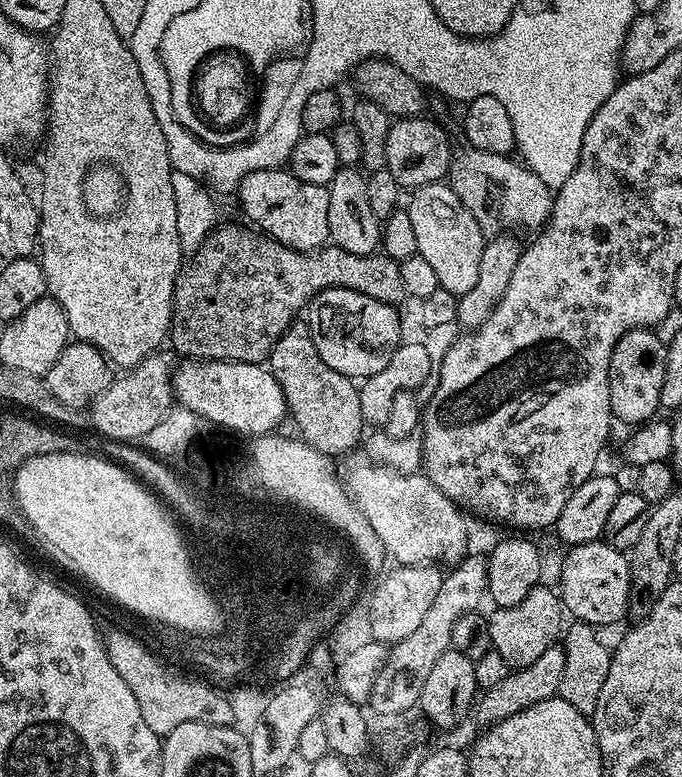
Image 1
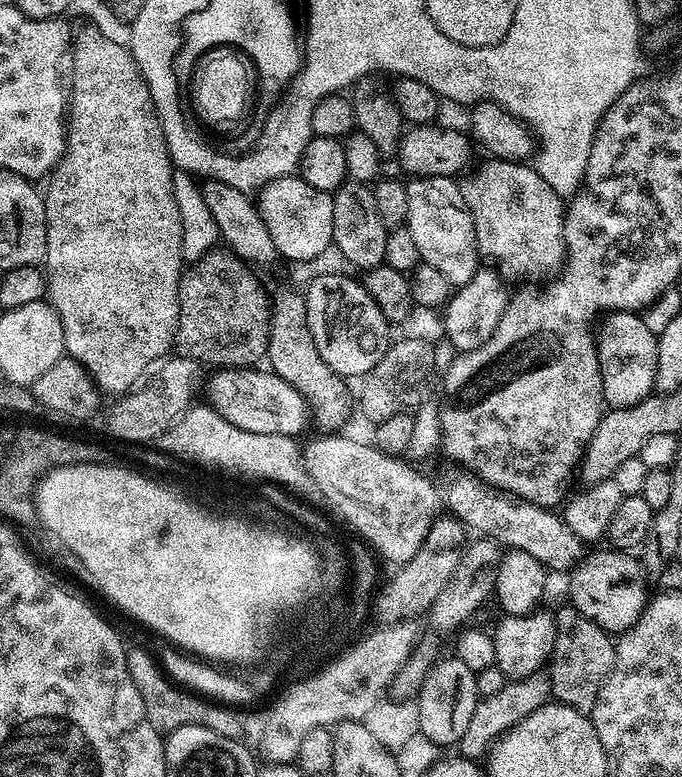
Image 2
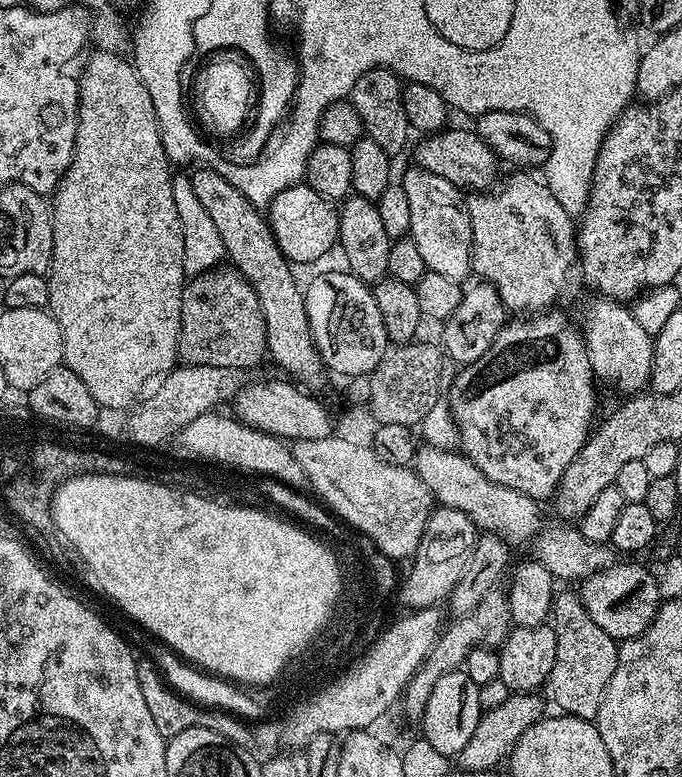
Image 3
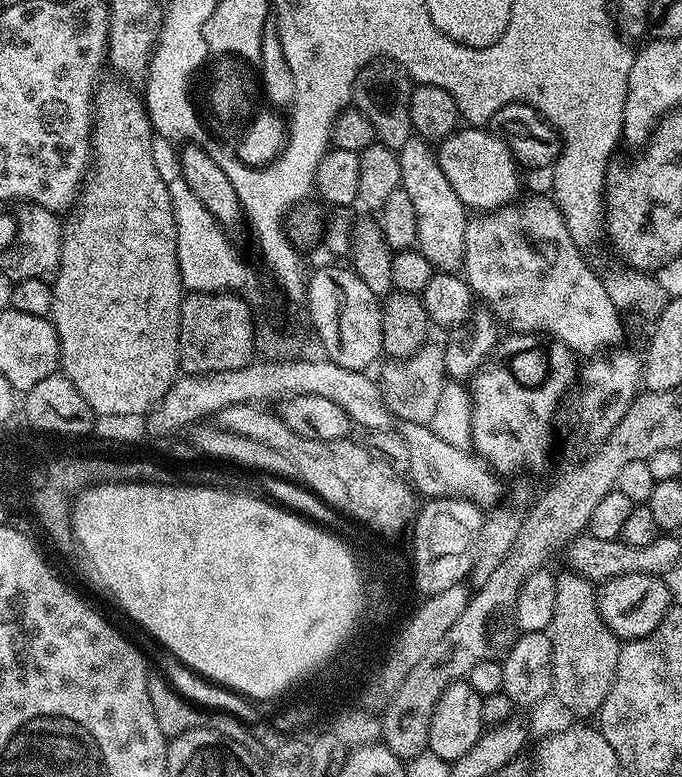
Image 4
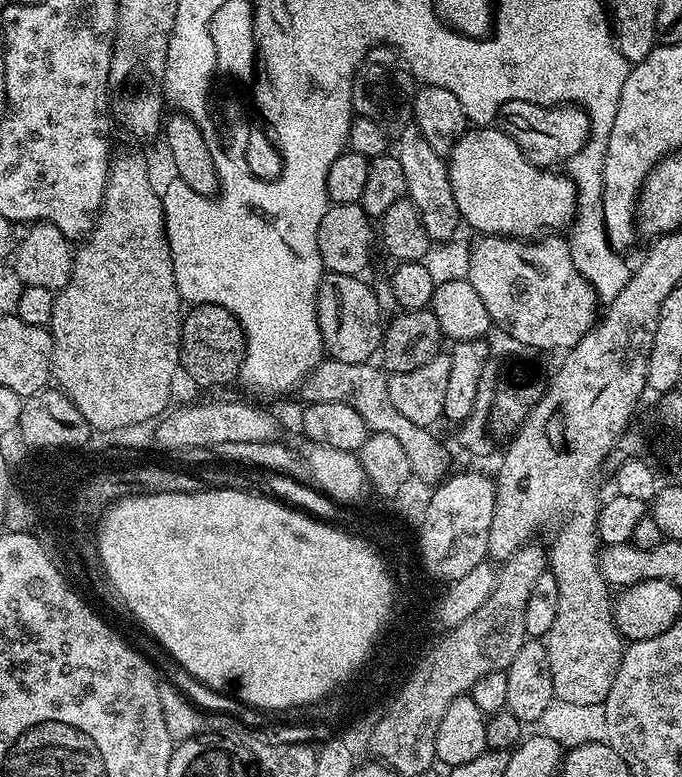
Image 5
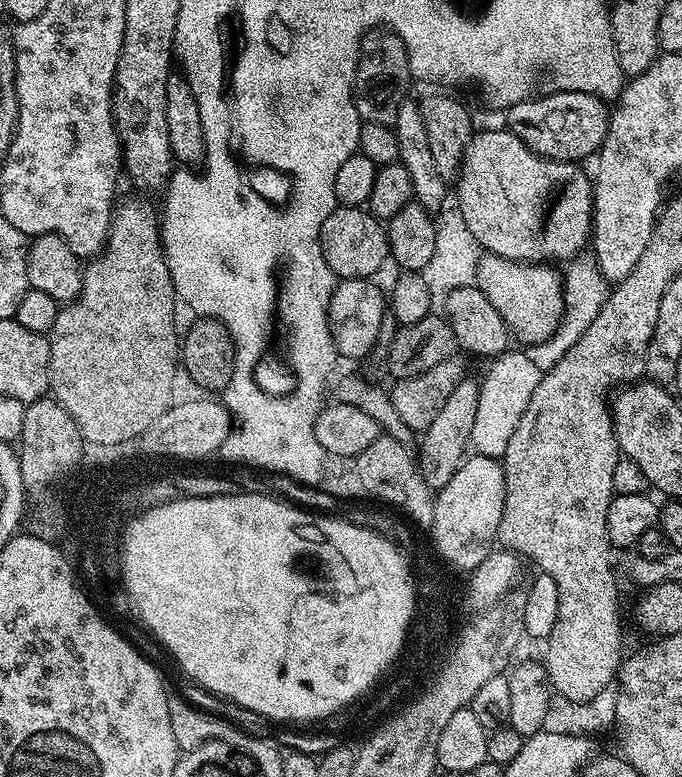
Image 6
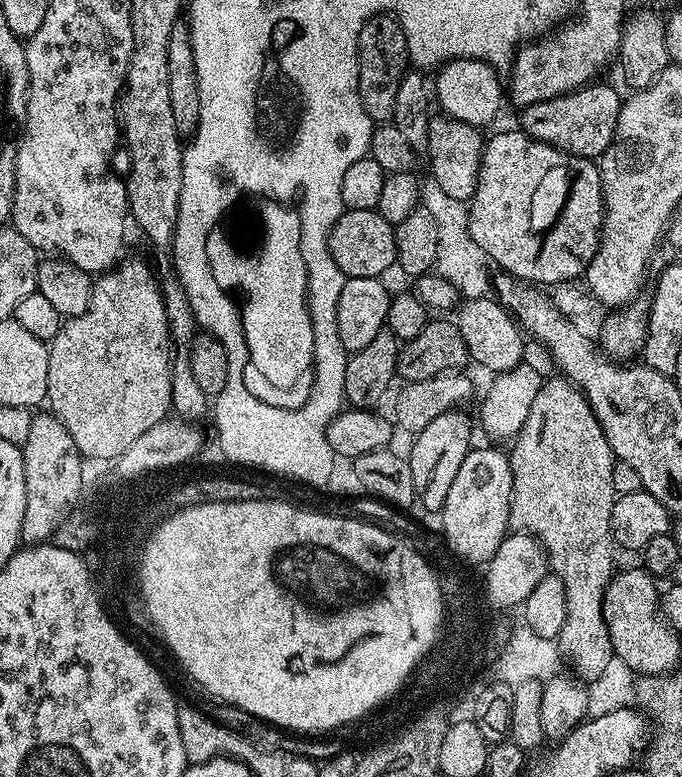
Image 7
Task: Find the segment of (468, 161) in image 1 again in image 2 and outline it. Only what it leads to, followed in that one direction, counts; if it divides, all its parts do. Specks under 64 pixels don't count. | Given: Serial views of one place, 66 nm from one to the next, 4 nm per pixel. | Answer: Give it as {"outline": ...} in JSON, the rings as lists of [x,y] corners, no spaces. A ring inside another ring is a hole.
{"outline":[[[488,158],[485,161],[477,172],[469,171],[463,177],[465,180],[459,181],[464,205],[474,218],[477,248],[487,259],[489,256],[497,260],[492,261],[497,265],[504,264],[503,271],[509,277],[559,269],[566,259],[565,201],[550,190],[546,178],[539,176],[535,167],[515,160]]]}

